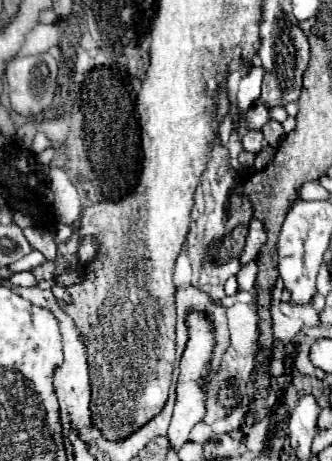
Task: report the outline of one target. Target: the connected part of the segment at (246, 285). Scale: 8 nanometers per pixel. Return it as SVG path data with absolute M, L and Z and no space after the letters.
M252 261L252 263L248 263L246 267L242 267L240 271L238 271L238 289L240 291L254 291L254 281L256 281L256 271L258 271L258 267L256 267L256 261Z

